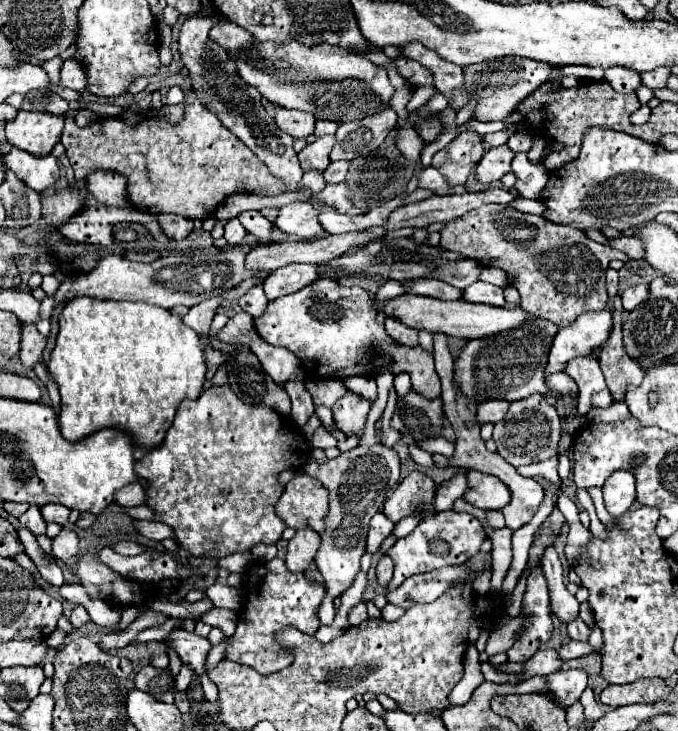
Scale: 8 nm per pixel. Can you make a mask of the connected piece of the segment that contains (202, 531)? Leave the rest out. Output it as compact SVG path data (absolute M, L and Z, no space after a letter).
M229 384L209 386L197 400L183 400L163 444L135 464L137 474L149 480L147 506L153 508L155 520L171 526L177 542L193 556L221 558L237 550L251 550L259 542L275 544L285 530L285 524L273 512L283 492L277 476L287 468L301 468L309 460L307 438L285 428L283 418L275 410L245 404Z

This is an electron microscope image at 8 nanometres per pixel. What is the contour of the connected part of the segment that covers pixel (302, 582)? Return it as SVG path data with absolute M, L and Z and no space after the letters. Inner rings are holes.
M273 558L265 564L255 564L245 572L245 608L239 616L237 630L229 640L229 648L225 652L225 658L247 664L255 668L261 674L271 674L277 670L283 670L293 662L291 651L277 644L273 640L273 634L281 626L295 626L303 634L313 636L319 628L317 608L323 600L325 588L319 582L313 582L305 574L295 574L287 568L285 560Z

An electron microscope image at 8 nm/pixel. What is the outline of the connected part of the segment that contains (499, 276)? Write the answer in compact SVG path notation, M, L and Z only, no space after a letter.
M483 268L479 280L489 282L489 284L497 284L497 286L507 286L507 276L499 268Z

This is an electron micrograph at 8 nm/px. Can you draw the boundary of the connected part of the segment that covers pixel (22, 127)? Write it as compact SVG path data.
M19 110L17 116L5 124L5 134L15 148L45 156L59 142L63 120L63 116L53 116L49 112Z

